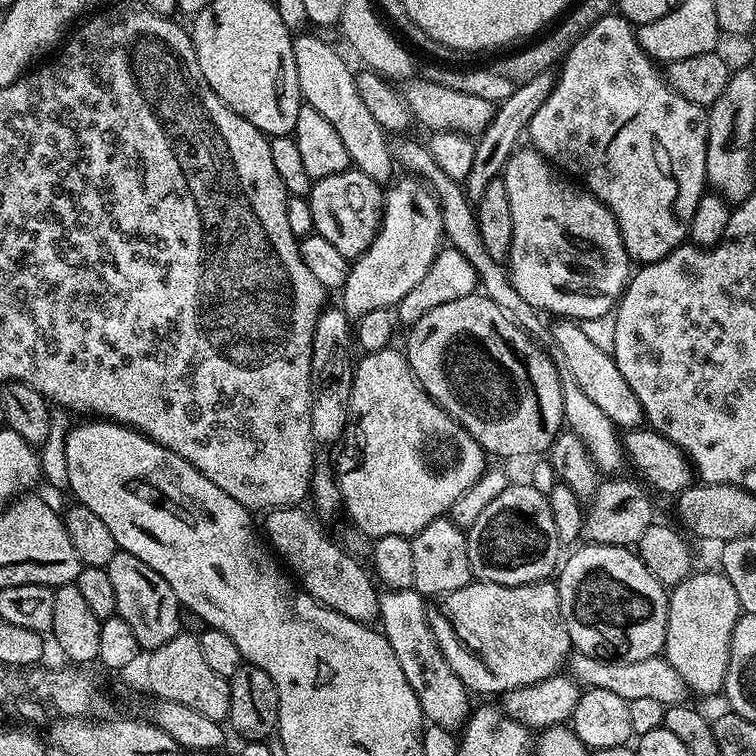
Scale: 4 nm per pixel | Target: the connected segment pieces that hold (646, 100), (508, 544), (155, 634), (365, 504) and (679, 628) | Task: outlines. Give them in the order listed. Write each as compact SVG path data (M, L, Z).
M600 31L588 32L578 42L574 42L574 46L559 65L556 85L552 87L550 98L546 98L546 102L542 102L542 106L538 106L538 114L534 114L534 118L528 123L526 136L527 139L528 136L532 139L529 140L531 147L535 148L537 152L541 152L551 164L555 164L557 169L563 170L569 177L579 178L583 187L587 188L592 195L597 196L610 210L610 214L614 214L614 218L618 222L618 230L622 234L622 242L628 251L629 261L640 266L653 264L666 258L666 254L670 254L688 240L690 218L694 218L694 210L698 206L698 202L706 195L708 114L700 105L686 102L686 98L682 98L682 94L678 94L670 87L667 79L662 75L661 69L660 72L656 69L659 67L645 54L631 31Z
M509 483L508 488L502 490L502 494L498 494L498 498L494 498L494 502L486 506L486 510L482 510L482 514L474 518L474 522L466 529L466 535L473 577L491 584L518 586L547 581L557 571L558 561L561 559L562 545L554 530L554 518L550 514L548 497L543 491L539 492L528 484Z
M118 550L110 560L107 570L110 574L110 582L114 586L114 598L118 598L116 615L130 622L130 628L134 630L134 638L138 638L141 649L151 650L162 646L170 642L170 638L174 638L176 633L181 631L182 605L180 599L174 594L170 582L166 582L166 578L162 578L162 574L154 570L154 566L146 566L142 558L134 558L134 554Z
M389 346L377 352L364 352L361 357L355 361L352 374L350 412L364 445L353 460L348 456L340 460L338 479L342 508L345 513L348 511L353 526L369 538L386 534L411 538L422 526L445 515L452 503L478 482L486 470L486 453L479 442L416 383L408 357L401 349L399 352L396 346Z
M693 571L671 589L668 598L668 625L664 639L665 660L678 670L682 682L693 693L719 693L724 686L730 658L730 638L740 620L740 599L723 572Z

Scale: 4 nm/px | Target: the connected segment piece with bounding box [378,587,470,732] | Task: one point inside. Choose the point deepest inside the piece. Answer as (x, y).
(403, 616)

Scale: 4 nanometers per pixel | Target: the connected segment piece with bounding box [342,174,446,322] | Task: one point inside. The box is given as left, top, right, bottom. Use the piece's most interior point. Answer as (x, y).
(411, 234)

